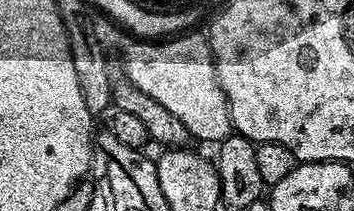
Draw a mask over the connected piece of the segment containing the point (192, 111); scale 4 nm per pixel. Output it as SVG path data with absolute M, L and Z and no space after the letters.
M174 36L169 40L138 40L126 54L125 77L129 79L140 92L151 97L157 103L168 108L168 112L176 116L181 124L190 130L191 139L217 144L225 140L232 132L230 112L224 92L218 83L214 71L214 55L210 53L210 43L205 37L184 38L188 36Z

